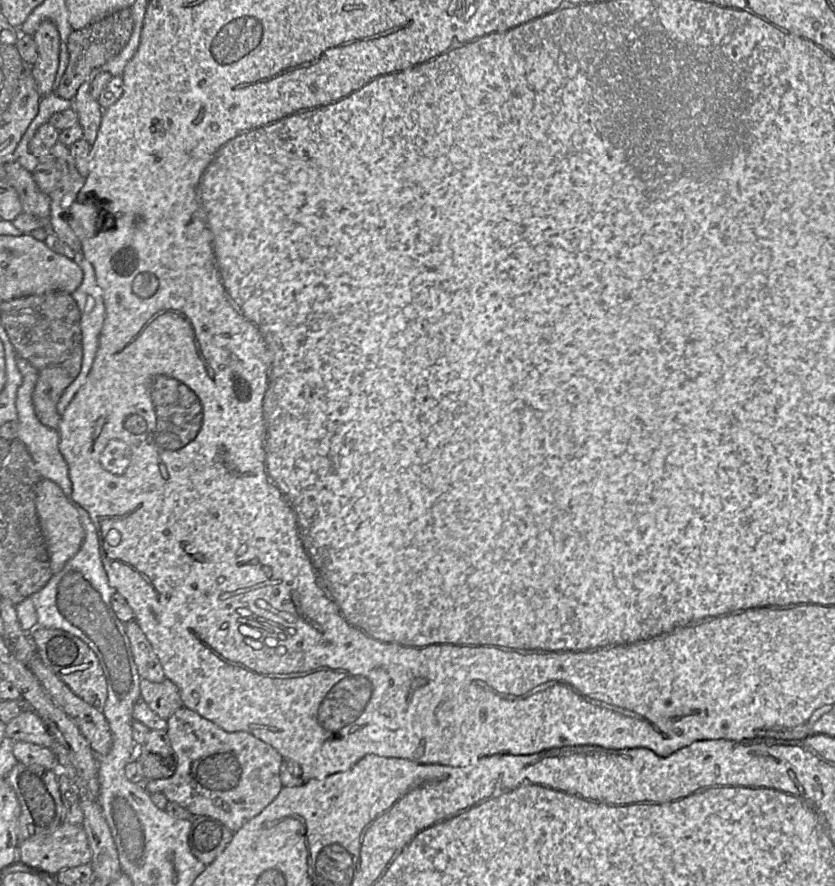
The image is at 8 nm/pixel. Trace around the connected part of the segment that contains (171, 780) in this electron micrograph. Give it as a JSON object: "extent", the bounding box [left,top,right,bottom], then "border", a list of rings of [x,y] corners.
{"extent":[142,708,282,832],"border":[[[179,708],[167,719],[167,735],[176,761],[174,774],[142,783],[150,794],[161,793],[193,816],[210,816],[233,832],[264,810],[280,793],[282,756],[244,731],[227,732],[196,711]]]}

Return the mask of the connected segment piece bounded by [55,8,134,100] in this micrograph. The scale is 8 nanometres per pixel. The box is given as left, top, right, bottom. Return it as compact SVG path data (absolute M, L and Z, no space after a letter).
M131 8L118 10L88 26L73 30L69 35L67 48L69 61L66 70L55 89L61 98L73 100L81 84L95 68L117 56L127 45L134 29L134 19Z

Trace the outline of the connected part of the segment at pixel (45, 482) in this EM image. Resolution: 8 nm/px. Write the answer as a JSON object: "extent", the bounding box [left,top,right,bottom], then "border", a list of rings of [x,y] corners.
{"extent":[35,478,84,574],"border":[[[42,478],[36,485],[35,507],[48,551],[50,569],[52,574],[56,574],[79,551],[84,540],[84,528],[76,508],[60,487],[49,479]]]}

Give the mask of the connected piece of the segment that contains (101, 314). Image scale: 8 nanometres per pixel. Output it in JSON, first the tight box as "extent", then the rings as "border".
{"extent":[57,250,105,416],"border":[[[81,250],[75,252],[75,255],[72,259],[83,271],[83,279],[81,284],[73,293],[71,293],[81,314],[80,325],[82,331],[83,355],[79,374],[73,380],[73,382],[65,389],[57,403],[57,412],[60,416],[65,412],[77,391],[86,381],[86,378],[92,368],[96,356],[96,352],[100,341],[100,333],[105,320],[105,306],[103,295],[101,288],[99,287],[96,281],[95,271],[92,264],[85,258]]]}

